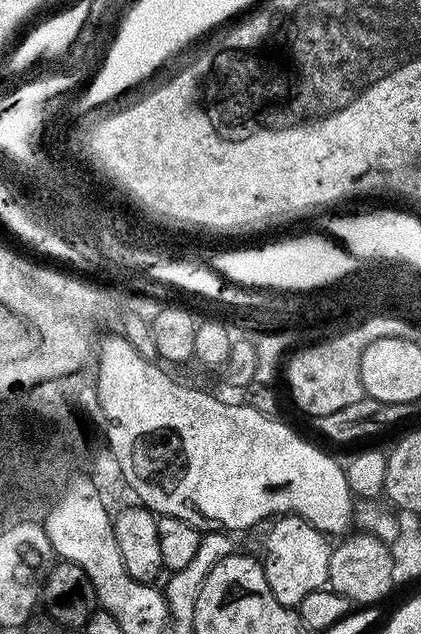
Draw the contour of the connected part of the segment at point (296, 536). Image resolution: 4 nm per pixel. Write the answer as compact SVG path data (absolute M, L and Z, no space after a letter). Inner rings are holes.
M285 514L273 519L271 524L272 529L268 532L268 541L264 544L264 556L262 555L267 584L270 586L274 598L278 598L278 602L294 608L300 605L302 598L306 598L306 595L316 592L319 588L323 588L328 584L330 544L324 541L327 540L325 533L317 530L313 524L308 523L298 514Z

